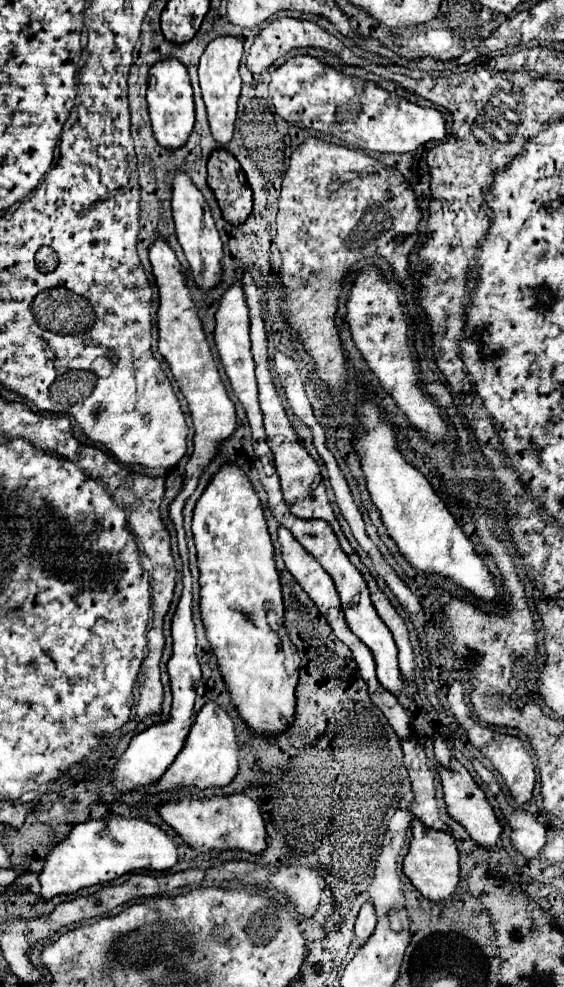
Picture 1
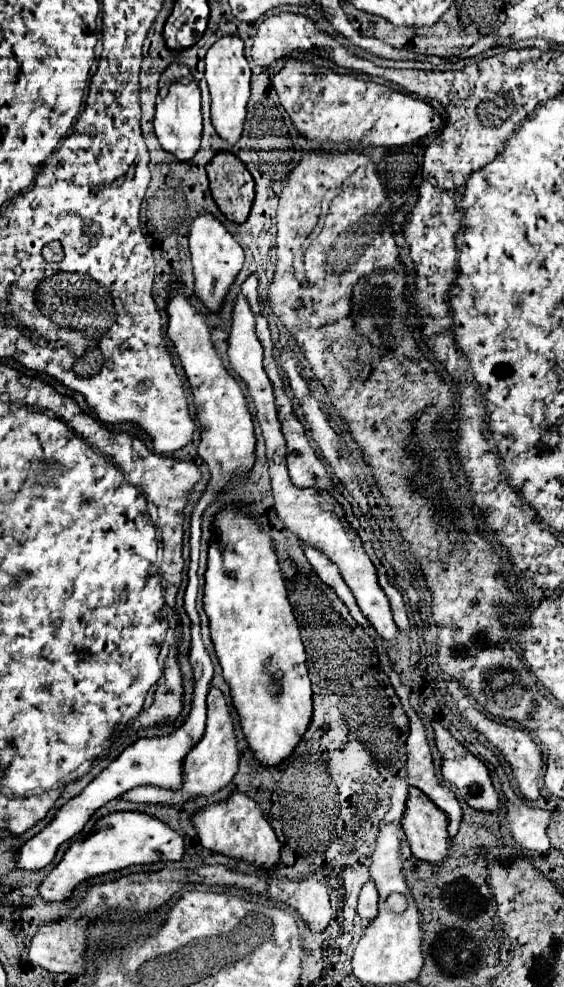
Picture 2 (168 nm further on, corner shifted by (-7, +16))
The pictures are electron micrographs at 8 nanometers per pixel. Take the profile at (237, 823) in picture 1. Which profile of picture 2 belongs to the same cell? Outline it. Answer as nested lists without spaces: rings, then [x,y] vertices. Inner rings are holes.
[[[235,792],[223,802],[215,802],[205,808],[199,808],[191,816],[191,822],[199,836],[199,842],[207,850],[221,852],[231,858],[243,858],[255,866],[265,866],[265,868],[273,868],[279,862],[281,844],[279,844],[271,824],[265,820],[259,804],[253,798],[249,798],[247,794]]]

